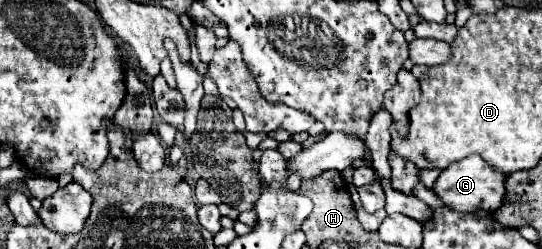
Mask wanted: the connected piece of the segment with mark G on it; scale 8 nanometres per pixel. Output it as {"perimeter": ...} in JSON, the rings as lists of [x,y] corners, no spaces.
{"perimeter":[[[467,156],[463,160],[457,160],[455,164],[449,164],[439,178],[435,180],[433,188],[435,196],[453,210],[459,212],[471,212],[475,208],[493,212],[495,208],[499,208],[503,204],[503,196],[505,196],[505,176],[497,170],[493,170],[481,156]]]}

